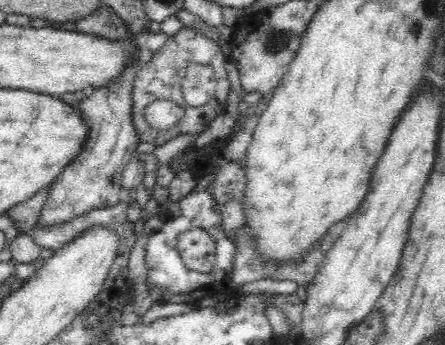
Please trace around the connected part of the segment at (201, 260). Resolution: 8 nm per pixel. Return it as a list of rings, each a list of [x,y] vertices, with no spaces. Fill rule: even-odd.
[[[198,227],[182,231],[177,236],[178,255],[190,271],[209,274],[214,271],[215,242],[211,236]]]

